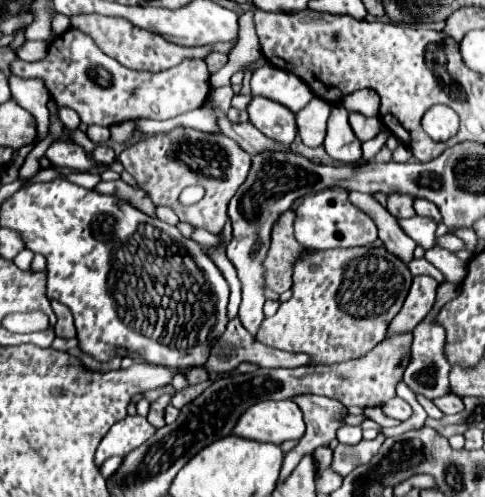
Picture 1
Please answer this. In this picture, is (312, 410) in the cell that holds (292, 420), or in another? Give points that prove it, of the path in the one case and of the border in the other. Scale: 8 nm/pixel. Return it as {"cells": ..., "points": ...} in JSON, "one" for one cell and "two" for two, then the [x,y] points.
{"cells":"two","points":[[292,399],[292,401],[295,402],[295,404],[297,404],[297,406],[301,409],[306,424],[305,433],[299,441]]}

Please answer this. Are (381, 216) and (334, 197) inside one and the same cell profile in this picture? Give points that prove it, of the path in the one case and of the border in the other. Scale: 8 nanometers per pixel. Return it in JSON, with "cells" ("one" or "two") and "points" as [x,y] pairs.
{"cells":"two","points":[[349,192],[349,200],[352,200],[355,206],[367,212],[373,218],[378,228],[378,237]]}

